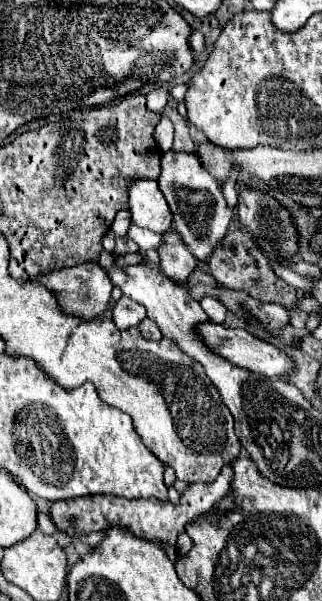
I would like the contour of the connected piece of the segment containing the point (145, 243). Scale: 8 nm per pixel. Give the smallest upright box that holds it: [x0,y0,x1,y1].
[126,224,162,252]

